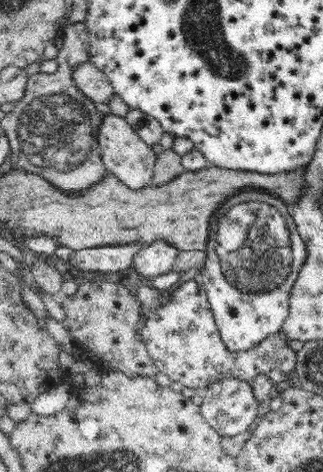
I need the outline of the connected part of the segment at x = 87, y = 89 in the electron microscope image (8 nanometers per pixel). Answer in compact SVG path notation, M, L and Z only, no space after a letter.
M90 61L81 62L73 70L72 76L77 88L94 102L108 104L109 100L116 95L109 78Z

